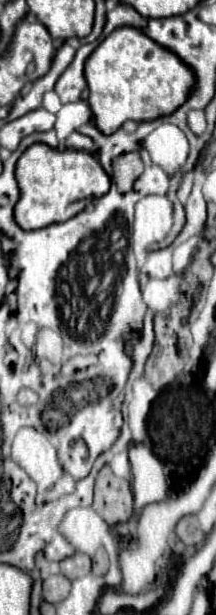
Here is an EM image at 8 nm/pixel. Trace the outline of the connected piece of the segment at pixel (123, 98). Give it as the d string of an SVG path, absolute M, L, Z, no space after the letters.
M127 25L99 43L87 61L85 77L95 125L105 135L117 131L127 119L141 123L175 113L197 83L195 71L181 57L149 39L141 29Z

